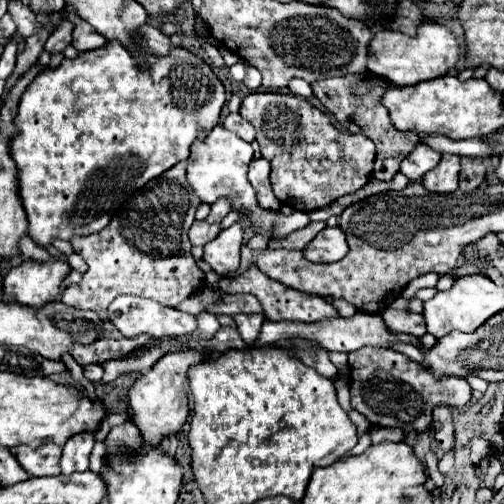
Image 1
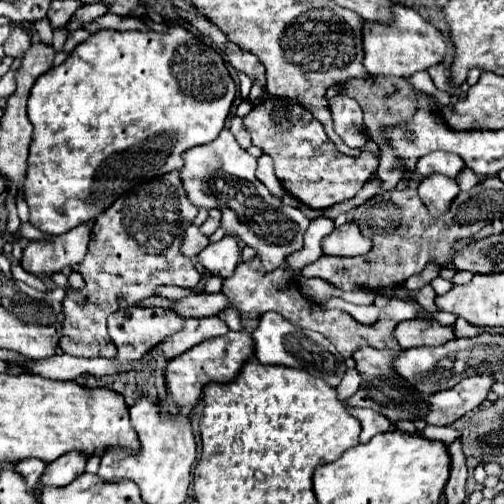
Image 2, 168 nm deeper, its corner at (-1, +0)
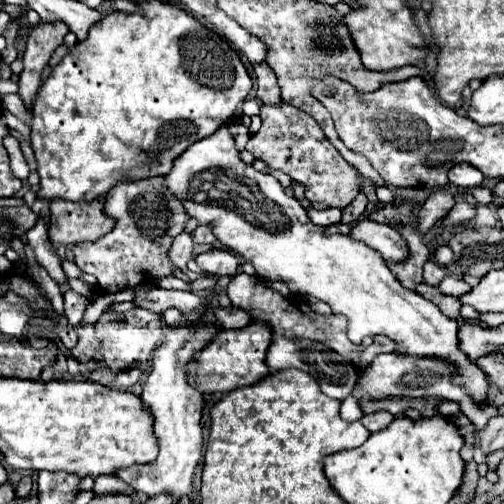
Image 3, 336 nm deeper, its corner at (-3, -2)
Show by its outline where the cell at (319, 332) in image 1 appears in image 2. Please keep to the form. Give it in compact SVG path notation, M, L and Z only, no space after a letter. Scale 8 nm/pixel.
M401 321L395 327L395 341L401 349L413 349L423 345L441 345L453 339L453 327L441 327L435 321Z

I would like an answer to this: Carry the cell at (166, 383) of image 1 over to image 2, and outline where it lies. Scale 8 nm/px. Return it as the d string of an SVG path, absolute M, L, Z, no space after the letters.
M229 331L223 337L215 337L215 339L207 339L199 345L195 345L195 349L173 357L167 363L165 369L165 383L167 383L167 391L171 393L175 405L179 409L183 407L193 407L201 395L201 387L209 381L231 381L231 377L235 377L241 369L241 365L253 357L253 339L249 331Z

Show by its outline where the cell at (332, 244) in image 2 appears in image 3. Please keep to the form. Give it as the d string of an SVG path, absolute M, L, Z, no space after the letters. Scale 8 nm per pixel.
M363 219L357 227L351 229L351 235L363 243L367 243L371 249L379 251L385 261L405 261L407 259L407 243L405 239L389 225L375 223L371 219Z

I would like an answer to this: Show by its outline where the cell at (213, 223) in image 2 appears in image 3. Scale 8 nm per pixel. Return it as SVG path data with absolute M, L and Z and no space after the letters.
M201 225L201 227L197 227L191 235L193 235L193 241L195 241L195 243L209 243L209 245L215 243L215 235L211 233L211 227Z

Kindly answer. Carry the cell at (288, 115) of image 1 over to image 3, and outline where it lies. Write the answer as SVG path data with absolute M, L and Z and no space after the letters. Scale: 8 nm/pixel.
M285 103L279 105L263 105L261 107L261 129L247 143L247 151L253 153L255 159L261 159L267 167L279 169L287 173L293 181L305 185L305 197L315 207L337 207L345 209L359 193L359 171L351 167L341 153L325 139L321 127L309 117L305 111L297 107L289 107Z

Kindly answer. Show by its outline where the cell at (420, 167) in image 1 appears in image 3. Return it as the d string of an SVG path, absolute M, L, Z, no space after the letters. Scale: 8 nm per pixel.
M459 163L449 169L449 183L463 187L463 189L471 189L471 187L479 187L483 183L483 175L481 175L481 171L473 169L469 163Z

